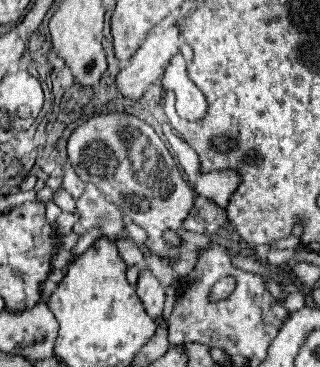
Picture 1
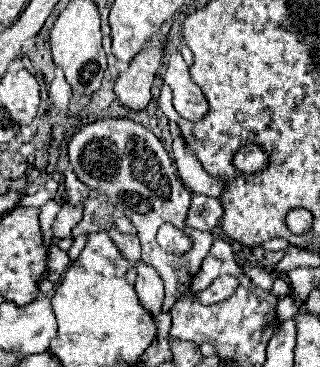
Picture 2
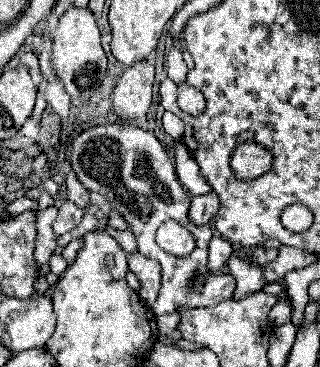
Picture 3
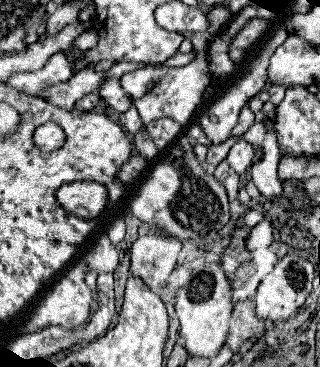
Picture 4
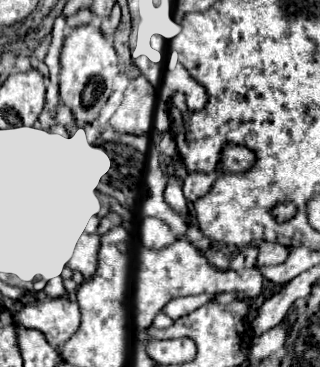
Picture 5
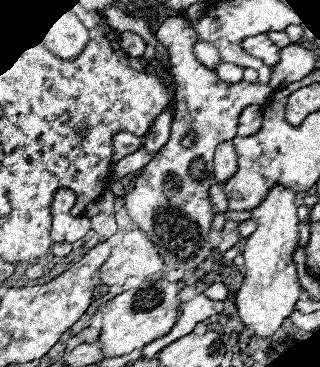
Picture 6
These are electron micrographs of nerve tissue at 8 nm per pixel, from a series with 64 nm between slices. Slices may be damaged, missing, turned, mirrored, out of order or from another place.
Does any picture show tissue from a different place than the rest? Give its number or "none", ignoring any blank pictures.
none

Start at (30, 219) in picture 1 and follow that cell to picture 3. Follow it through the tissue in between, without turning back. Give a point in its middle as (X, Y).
(2, 253)

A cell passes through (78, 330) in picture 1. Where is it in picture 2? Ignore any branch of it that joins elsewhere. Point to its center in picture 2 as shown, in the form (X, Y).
(103, 330)

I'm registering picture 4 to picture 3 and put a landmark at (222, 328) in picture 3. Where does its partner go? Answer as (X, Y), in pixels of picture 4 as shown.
(142, 40)

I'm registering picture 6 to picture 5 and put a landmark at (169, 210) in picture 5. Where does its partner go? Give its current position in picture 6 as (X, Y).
(165, 143)

